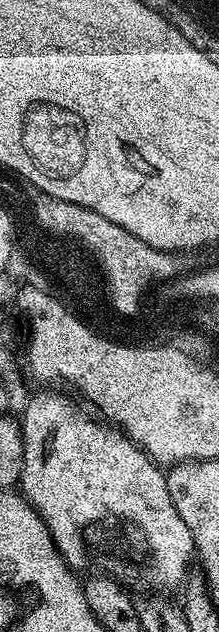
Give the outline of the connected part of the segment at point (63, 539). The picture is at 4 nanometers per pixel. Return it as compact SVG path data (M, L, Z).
M59 389L40 391L43 391L40 395L30 396L28 407L21 414L24 468L18 486L23 498L45 521L67 566L76 573L90 572L90 567L95 566L123 585L147 585L153 593L166 592L163 591L166 587L183 587L191 559L193 563L195 542L189 525L185 525L181 513L173 509L167 477L160 464L154 463L118 427L87 419L86 413L70 399L70 394Z

